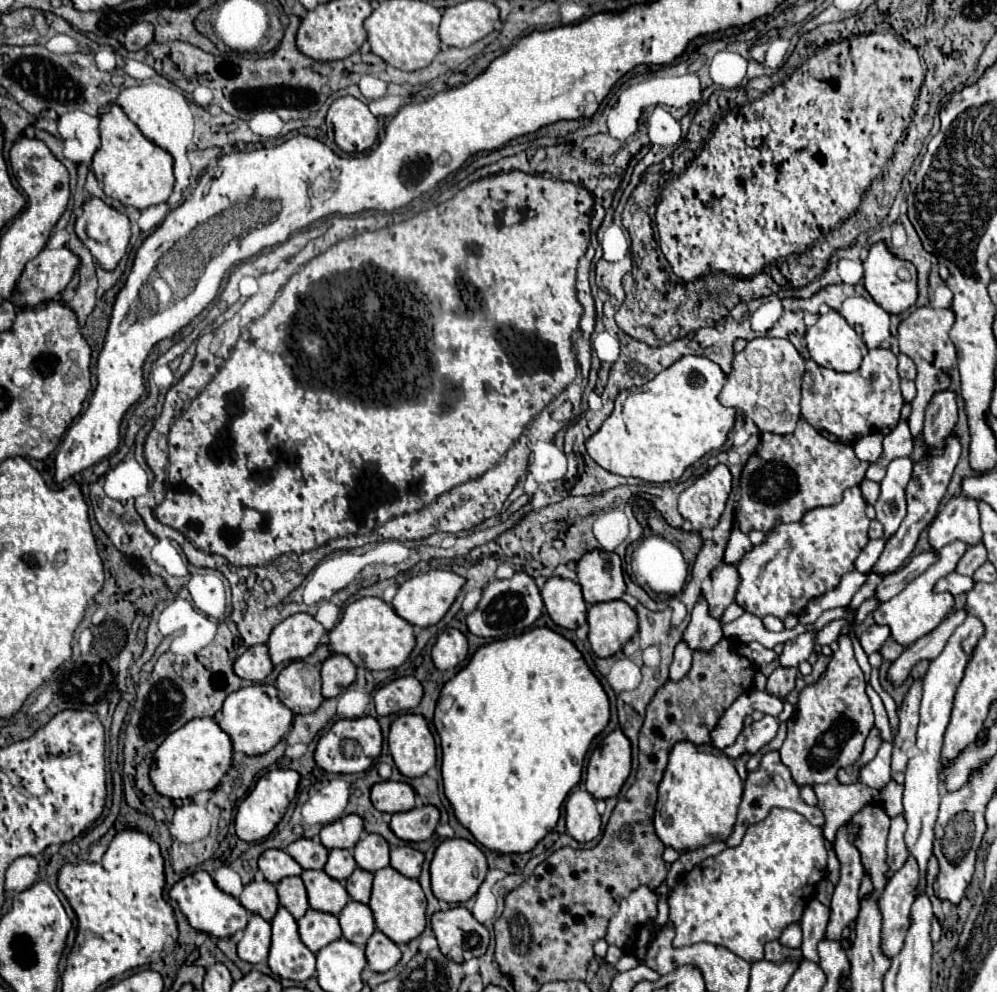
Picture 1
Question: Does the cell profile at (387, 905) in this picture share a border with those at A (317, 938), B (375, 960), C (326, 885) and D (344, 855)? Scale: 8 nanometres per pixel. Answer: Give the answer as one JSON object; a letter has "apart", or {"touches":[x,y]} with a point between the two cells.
{"A":"apart","B":{"touches":[388,937]},"C":"apart","D":"apart"}

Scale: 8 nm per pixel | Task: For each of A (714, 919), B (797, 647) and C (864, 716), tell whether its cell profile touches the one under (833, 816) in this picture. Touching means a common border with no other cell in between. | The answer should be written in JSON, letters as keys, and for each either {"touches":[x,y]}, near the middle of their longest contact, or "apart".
{"A":{"touches":[823,833]},"B":"apart","C":{"touches":[823,783]}}

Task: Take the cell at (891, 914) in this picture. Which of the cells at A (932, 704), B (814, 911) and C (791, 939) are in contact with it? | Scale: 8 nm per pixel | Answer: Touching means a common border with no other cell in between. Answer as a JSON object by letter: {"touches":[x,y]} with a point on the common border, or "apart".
{"A":{"touches":[919,870]},"B":"apart","C":"apart"}

